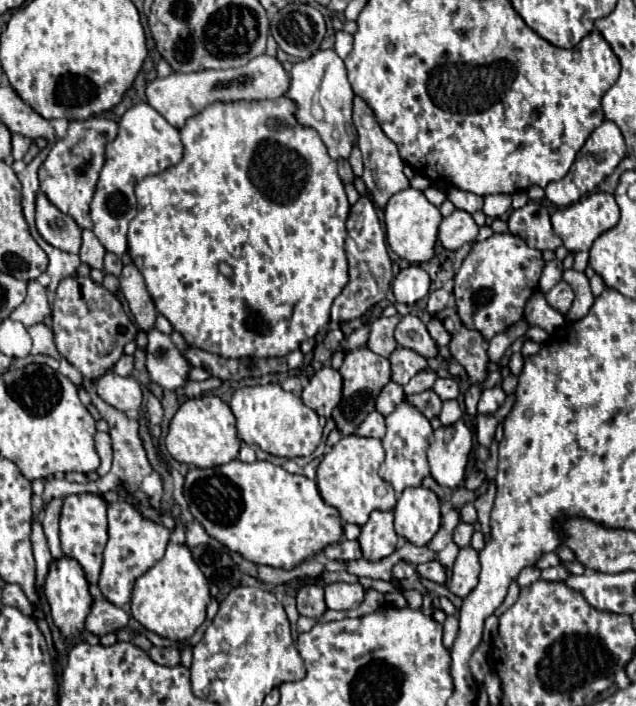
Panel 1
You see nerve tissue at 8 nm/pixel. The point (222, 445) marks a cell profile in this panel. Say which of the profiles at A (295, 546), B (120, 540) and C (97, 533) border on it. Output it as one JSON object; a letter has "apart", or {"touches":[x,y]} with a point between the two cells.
{"A":{"touches":[213,466]},"B":"apart","C":"apart"}

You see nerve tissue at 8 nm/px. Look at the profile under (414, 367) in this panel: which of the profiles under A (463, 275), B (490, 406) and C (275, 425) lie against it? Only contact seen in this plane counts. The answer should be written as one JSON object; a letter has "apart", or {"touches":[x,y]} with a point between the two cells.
{"A":"apart","B":"apart","C":"apart"}

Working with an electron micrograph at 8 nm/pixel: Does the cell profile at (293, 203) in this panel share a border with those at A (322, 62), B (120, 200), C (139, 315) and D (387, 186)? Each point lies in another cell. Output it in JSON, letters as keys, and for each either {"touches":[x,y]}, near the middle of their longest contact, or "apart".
{"A":{"touches":[311,127]},"B":{"touches":[147,176]},"C":{"touches":[146,287]},"D":"apart"}

